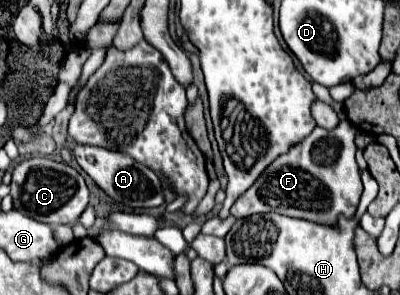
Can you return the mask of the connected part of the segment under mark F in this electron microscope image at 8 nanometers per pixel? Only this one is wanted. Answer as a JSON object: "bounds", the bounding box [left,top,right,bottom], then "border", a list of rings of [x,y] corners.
{"bounds":[230,124,362,224],"border":[[[338,124],[334,130],[316,126],[302,142],[280,154],[270,168],[232,204],[230,214],[246,218],[262,212],[278,212],[294,218],[314,220],[318,224],[334,224],[338,214],[352,216],[362,194],[360,168],[356,164],[356,128],[354,124]]]}

